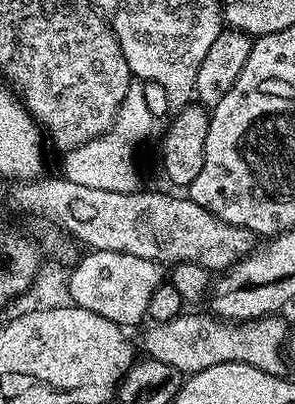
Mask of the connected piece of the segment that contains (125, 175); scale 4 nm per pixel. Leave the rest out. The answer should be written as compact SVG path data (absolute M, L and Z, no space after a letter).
M130 81L123 104L117 110L108 134L101 134L95 140L83 144L77 150L64 151L60 173L75 184L83 184L83 188L103 188L107 192L134 193L137 186L137 162L133 157L137 154L145 138L150 134L155 120L144 103L141 82Z

